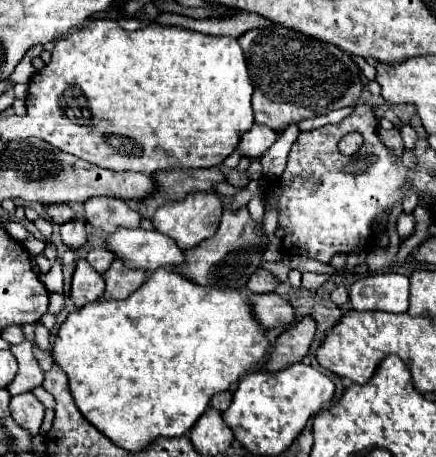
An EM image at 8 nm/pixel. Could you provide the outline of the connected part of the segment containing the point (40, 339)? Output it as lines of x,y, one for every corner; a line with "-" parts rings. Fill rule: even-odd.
41,320
37,322
37,330
35,330
35,342
39,344
39,348
51,352
51,346
49,346
49,330
41,324

